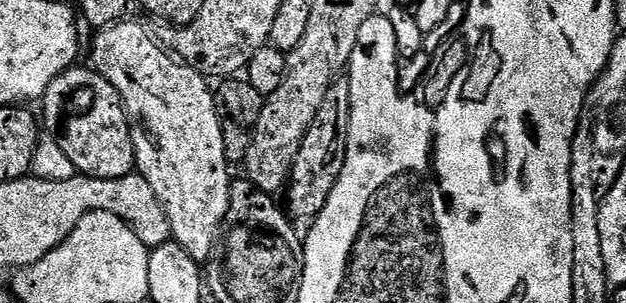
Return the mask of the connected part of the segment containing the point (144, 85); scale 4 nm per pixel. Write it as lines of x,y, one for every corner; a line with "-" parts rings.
123,20
101,27
95,33
98,35
94,38
92,66
100,76
104,76
104,80
108,80
108,84
112,84
112,88
116,88
116,92
120,92
134,145
134,165
137,173
152,184
152,192
156,192
156,200
160,200
162,211
166,213
173,241
184,248
192,260
205,264
226,221
232,181
232,166
224,152
224,136
214,103
214,90
209,86
207,75
186,65
159,43
158,47
142,25
138,20

